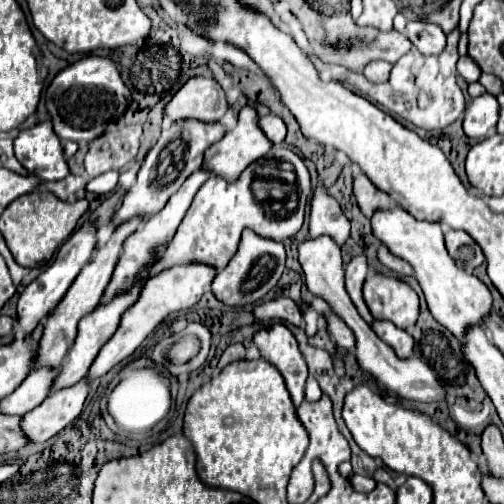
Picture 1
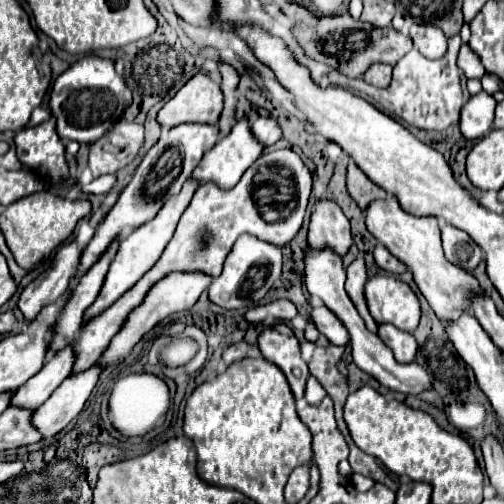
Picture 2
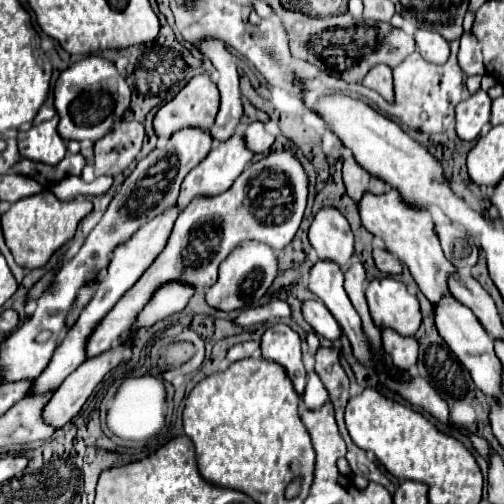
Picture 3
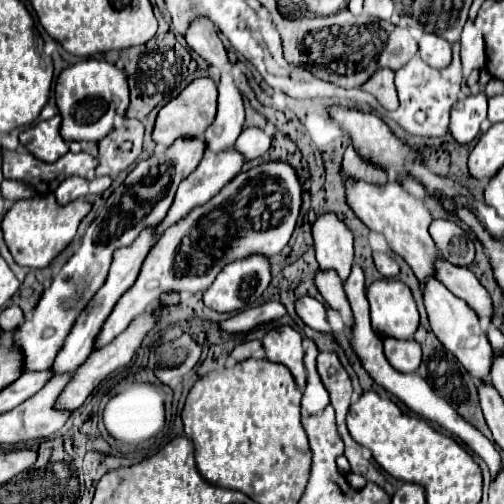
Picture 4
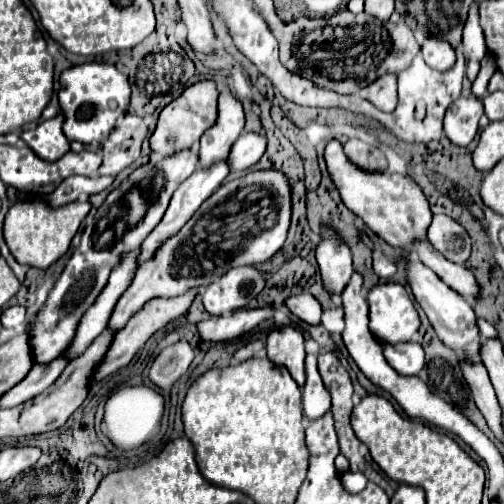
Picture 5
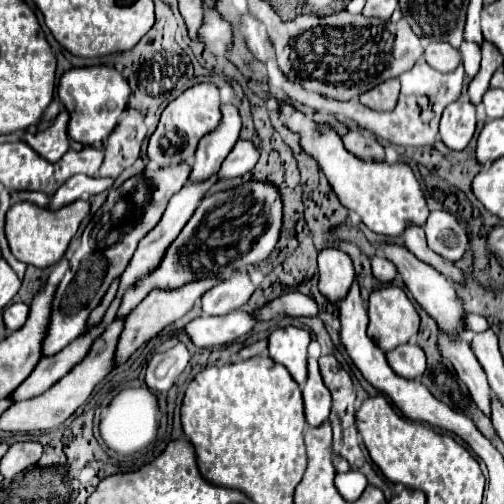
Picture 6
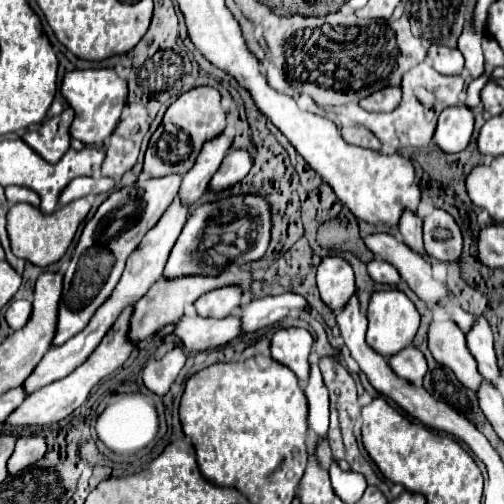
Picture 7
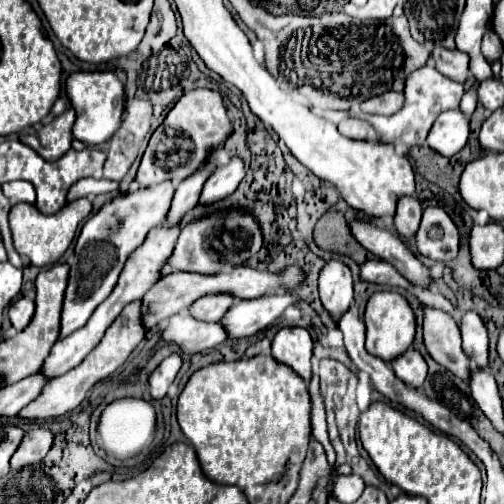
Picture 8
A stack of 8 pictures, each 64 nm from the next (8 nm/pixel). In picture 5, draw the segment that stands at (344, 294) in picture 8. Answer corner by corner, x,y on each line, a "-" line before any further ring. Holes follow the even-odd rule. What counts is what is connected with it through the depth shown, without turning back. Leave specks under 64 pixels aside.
322,228
322,240
316,248
316,260
320,264
322,284
330,296
342,294
346,284
350,282
352,270
352,254
346,244
338,238
338,234
330,228

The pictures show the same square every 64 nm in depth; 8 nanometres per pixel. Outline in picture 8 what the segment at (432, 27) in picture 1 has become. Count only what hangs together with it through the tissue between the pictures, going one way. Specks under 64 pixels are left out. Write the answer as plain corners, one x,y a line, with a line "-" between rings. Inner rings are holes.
436,46
434,52
432,52
432,58
436,62
436,70
442,72
444,76
464,84
470,76
470,70
468,70
468,54
460,52
460,50
448,50
448,48
442,48
442,46

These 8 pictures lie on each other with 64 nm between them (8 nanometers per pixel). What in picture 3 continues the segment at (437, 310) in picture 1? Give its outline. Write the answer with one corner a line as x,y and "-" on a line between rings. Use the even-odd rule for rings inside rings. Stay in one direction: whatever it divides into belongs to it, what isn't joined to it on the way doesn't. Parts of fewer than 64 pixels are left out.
394,188
386,190
380,196
364,192
364,196
356,202
356,206
358,206
364,228
370,230
374,236
384,238
386,248
390,252
394,252
398,256
398,260
408,266
408,270
412,272
412,276
414,276
416,284
420,286
422,294
430,302
436,302
444,292
448,292
446,278
456,268
444,258
440,242
436,240
436,234
434,234
432,216
426,208
416,208
416,206
412,208
410,204
406,204
402,200
400,192
396,192

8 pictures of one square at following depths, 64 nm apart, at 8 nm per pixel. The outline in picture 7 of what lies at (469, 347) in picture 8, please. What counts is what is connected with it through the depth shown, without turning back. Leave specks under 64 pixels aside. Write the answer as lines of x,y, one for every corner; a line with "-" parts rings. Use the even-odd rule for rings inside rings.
476,316
474,326
466,332
466,346
470,354
476,358
478,372
488,382
494,384
498,378
498,364
496,364
494,344
492,344
492,330
484,316

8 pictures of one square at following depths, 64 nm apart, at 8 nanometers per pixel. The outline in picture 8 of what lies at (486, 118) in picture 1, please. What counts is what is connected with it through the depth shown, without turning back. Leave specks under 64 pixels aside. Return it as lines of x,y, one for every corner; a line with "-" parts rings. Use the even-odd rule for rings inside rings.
460,110
442,112
426,136
426,144
442,154
454,156
468,140
468,122

